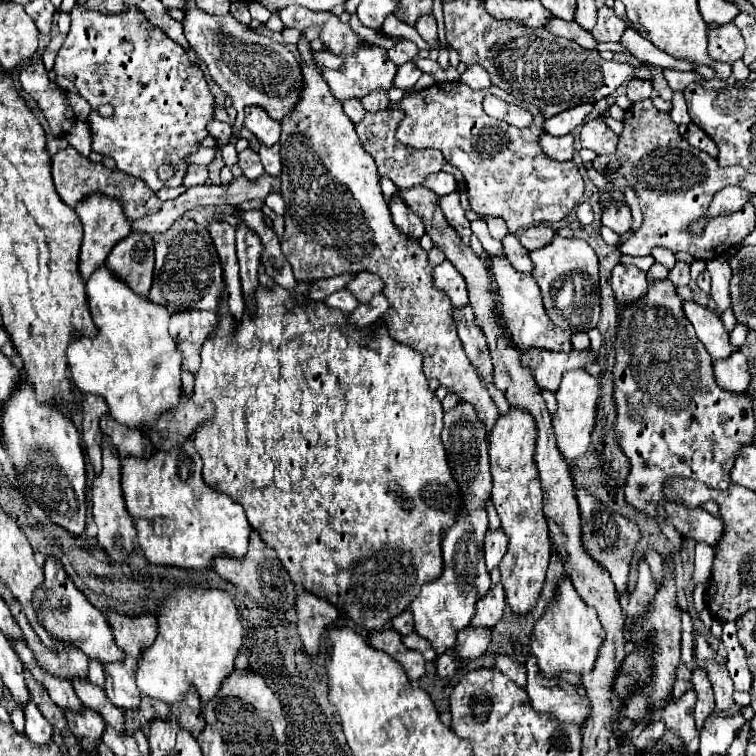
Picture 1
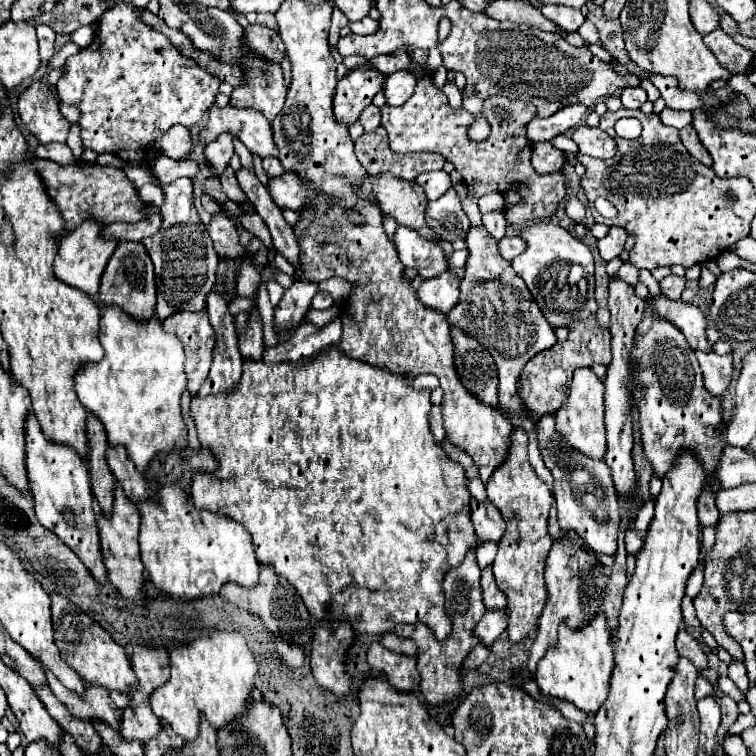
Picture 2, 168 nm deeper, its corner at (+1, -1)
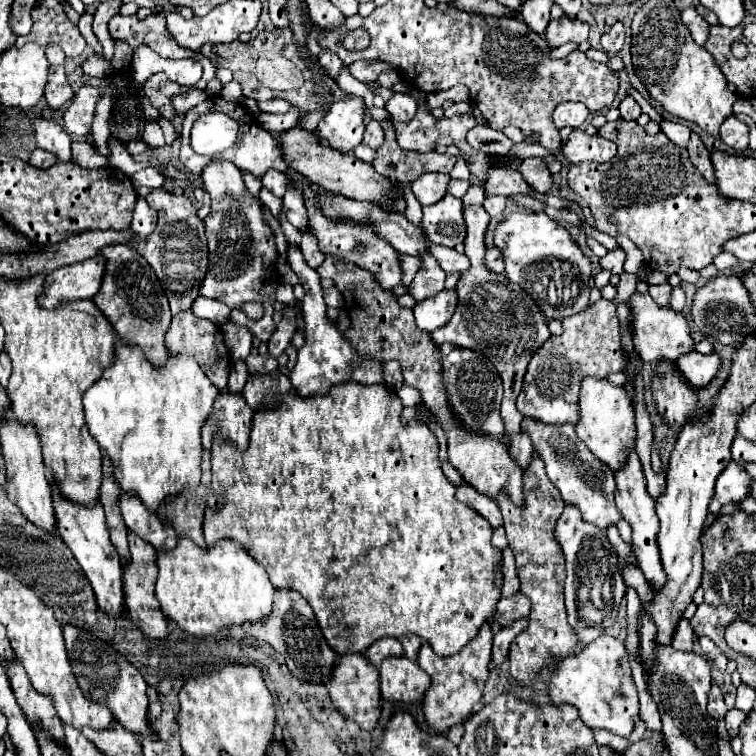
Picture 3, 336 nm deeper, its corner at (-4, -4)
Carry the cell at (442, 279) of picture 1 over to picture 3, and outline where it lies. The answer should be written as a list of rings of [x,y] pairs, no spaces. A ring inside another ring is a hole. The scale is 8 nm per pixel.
[[[442,290],[434,298],[422,300],[414,306],[416,326],[422,332],[434,332],[436,328],[446,326],[450,322],[456,308],[456,290]]]

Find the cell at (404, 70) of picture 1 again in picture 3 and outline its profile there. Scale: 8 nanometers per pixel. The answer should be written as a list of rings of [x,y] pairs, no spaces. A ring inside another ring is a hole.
[[[394,94],[386,104],[386,110],[394,122],[410,122],[410,118],[414,118],[416,114],[416,108],[418,106],[414,98],[408,94]]]

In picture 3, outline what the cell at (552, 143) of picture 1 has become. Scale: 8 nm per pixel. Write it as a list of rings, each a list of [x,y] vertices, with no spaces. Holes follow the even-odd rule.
[[[526,158],[520,164],[518,172],[538,192],[548,192],[552,188],[552,176],[550,176],[546,162],[542,158]]]

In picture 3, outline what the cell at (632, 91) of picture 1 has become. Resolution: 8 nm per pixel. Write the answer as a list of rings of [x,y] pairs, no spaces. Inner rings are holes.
[[[626,96],[626,98],[620,102],[618,110],[620,110],[620,118],[622,118],[622,120],[636,120],[636,118],[642,114],[638,102],[636,102],[632,96]]]

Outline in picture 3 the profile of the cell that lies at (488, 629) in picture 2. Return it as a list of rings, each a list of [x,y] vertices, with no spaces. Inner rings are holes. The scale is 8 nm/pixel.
[[[518,592],[518,594],[512,594],[510,598],[502,598],[498,602],[498,610],[496,610],[494,620],[500,626],[506,626],[518,618],[526,618],[528,614],[530,614],[530,600],[522,592]]]

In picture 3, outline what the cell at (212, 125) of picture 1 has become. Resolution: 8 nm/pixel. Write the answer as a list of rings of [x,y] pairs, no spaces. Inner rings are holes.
[[[210,162],[206,166],[206,170],[202,172],[202,182],[204,182],[204,190],[212,198],[212,210],[210,210],[208,218],[204,220],[206,238],[208,238],[208,254],[210,254],[210,270],[206,272],[206,278],[202,280],[200,296],[208,296],[208,298],[220,300],[226,306],[230,306],[232,308],[230,322],[248,328],[254,336],[258,336],[262,342],[266,342],[272,336],[272,332],[276,330],[276,322],[272,320],[272,316],[274,316],[272,304],[276,302],[276,288],[280,284],[280,278],[278,278],[278,272],[276,272],[278,250],[276,250],[276,242],[274,242],[274,232],[264,220],[260,200],[254,198],[248,192],[248,188],[244,186],[242,174],[234,164],[230,164],[230,162]],[[244,302],[260,302],[264,306],[264,316],[260,320],[250,320],[246,314],[242,314],[238,310],[238,306],[244,304]]]

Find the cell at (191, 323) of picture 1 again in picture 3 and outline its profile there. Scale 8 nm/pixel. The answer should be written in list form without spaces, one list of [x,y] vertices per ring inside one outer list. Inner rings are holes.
[[[192,312],[176,314],[172,318],[170,330],[166,332],[166,346],[168,346],[170,354],[186,354],[186,356],[194,358],[200,364],[200,368],[204,370],[204,374],[214,382],[214,386],[218,386],[218,390],[226,388],[232,358],[230,358],[230,352],[224,344],[222,330],[216,324],[212,324],[210,320],[196,318]]]

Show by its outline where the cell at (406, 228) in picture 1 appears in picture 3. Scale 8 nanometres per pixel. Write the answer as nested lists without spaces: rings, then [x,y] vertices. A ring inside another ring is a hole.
[[[424,254],[422,256],[422,268],[414,276],[414,280],[408,288],[408,294],[412,294],[416,302],[432,298],[440,290],[444,290],[444,280],[446,280],[446,274],[442,272],[442,268],[434,260],[434,256]]]

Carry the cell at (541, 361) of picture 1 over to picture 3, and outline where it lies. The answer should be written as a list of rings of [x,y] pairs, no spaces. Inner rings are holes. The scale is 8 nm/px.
[[[598,300],[582,314],[574,314],[562,322],[562,334],[550,336],[542,348],[530,358],[522,392],[516,406],[522,416],[546,422],[546,424],[576,424],[578,422],[578,390],[582,378],[606,378],[612,372],[622,370],[622,346],[620,324],[616,318],[616,304]]]

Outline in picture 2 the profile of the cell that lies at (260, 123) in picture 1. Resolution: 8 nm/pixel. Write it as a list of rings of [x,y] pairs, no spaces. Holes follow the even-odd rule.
[[[213,105],[209,111],[207,129],[203,129],[201,133],[201,141],[209,143],[223,131],[239,135],[239,139],[247,145],[247,149],[251,153],[257,153],[259,157],[267,155],[277,157],[277,145],[273,143],[271,125],[259,111],[235,109],[231,105],[219,109]]]

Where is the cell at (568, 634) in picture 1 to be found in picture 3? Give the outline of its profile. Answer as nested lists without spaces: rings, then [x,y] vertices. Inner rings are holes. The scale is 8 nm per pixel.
[[[602,634],[580,654],[568,656],[558,662],[558,668],[550,680],[550,698],[556,706],[574,706],[580,720],[588,728],[608,730],[612,734],[628,738],[638,718],[638,692],[630,676],[630,668],[624,668],[624,664],[628,664],[624,642],[616,640],[614,636]]]

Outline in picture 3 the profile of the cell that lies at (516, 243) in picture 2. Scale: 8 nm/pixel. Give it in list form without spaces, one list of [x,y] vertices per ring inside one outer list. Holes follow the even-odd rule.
[[[488,248],[486,250],[486,268],[490,272],[496,272],[496,274],[504,274],[504,260],[502,260],[502,254],[496,250],[496,248]]]

